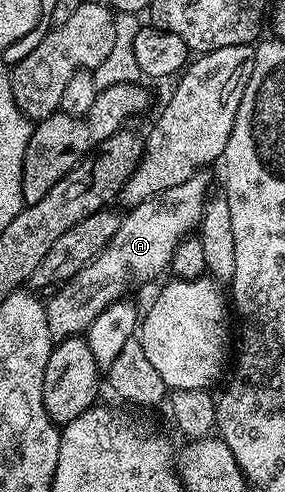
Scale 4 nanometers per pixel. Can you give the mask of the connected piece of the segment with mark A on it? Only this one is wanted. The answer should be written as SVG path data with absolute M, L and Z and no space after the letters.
M208 174L192 175L175 189L163 189L137 207L128 208L119 233L75 277L62 282L45 303L47 329L54 340L80 336L116 299L122 298L132 283L149 283L156 275L166 274L175 249L200 228L205 205L210 198Z

